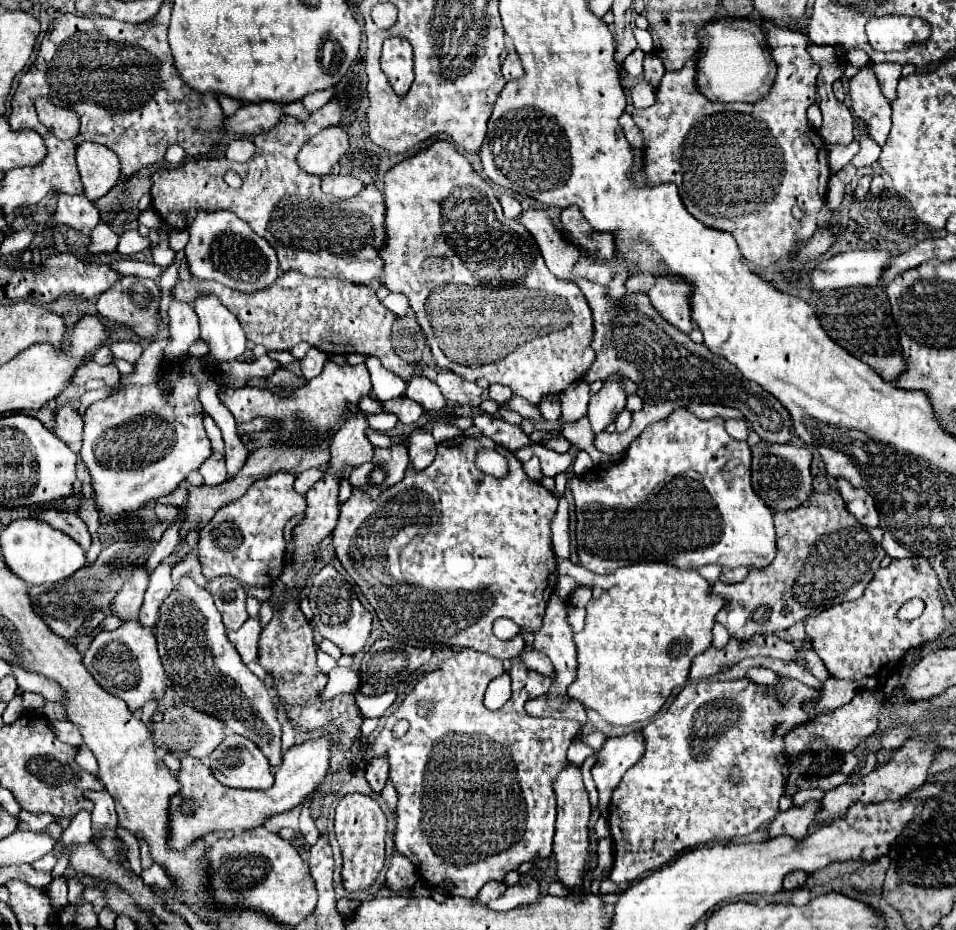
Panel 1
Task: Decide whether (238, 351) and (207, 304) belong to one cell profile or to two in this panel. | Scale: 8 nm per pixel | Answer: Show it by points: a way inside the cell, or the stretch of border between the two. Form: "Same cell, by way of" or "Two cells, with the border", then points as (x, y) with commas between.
Same cell, by way of (223, 327)

